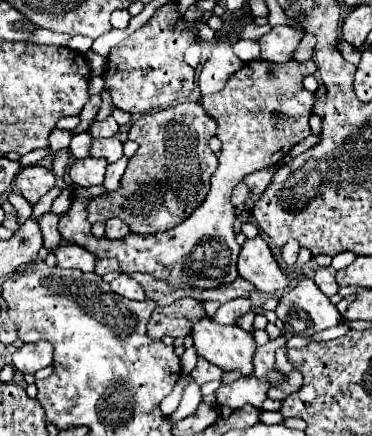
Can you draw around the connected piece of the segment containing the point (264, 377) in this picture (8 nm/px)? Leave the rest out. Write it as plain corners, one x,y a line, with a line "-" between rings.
281,335
279,339
275,339
275,341
269,341
269,343
265,343
265,345
261,345
261,347
257,347
257,351
255,351
255,357
253,357
253,369
254,374
261,381
271,381
271,384
275,382
281,382
281,379
285,377
285,375
281,375
281,373
275,373
273,371
273,365
275,365
275,351
281,347
281,345
285,345
285,337

